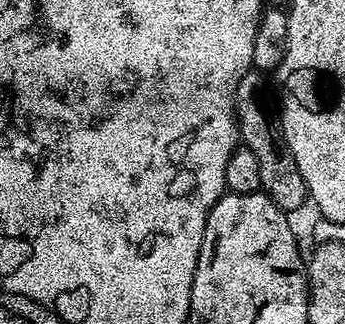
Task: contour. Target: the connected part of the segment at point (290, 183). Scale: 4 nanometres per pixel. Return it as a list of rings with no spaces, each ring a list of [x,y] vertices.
[[[250,71],[240,80],[236,88],[236,124],[238,137],[243,148],[254,151],[258,159],[258,167],[262,171],[261,190],[268,194],[279,209],[291,211],[300,209],[309,200],[306,179],[302,179],[302,171],[298,171],[298,163],[294,163],[294,155],[288,150],[288,144],[284,142],[284,136],[280,130],[277,118],[268,110],[264,102],[264,89],[268,81],[263,72]]]

